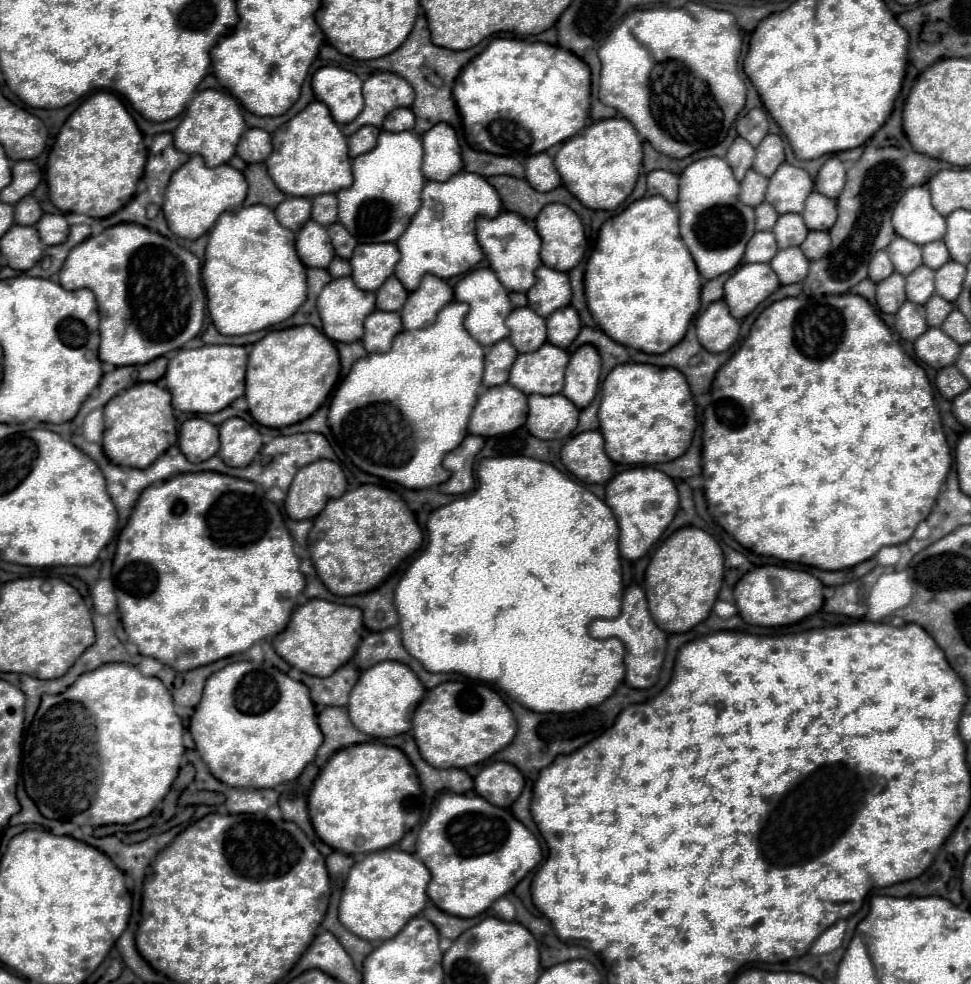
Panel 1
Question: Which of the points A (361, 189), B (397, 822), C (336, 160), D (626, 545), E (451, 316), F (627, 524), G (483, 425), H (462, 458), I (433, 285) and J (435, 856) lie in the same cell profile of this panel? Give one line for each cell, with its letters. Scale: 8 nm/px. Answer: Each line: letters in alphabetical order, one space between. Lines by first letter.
A
B
C
D F
E
G
H
I
J

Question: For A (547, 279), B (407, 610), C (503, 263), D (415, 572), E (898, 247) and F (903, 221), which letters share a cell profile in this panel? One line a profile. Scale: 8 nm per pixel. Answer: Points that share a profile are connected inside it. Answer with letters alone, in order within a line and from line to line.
A
B D
C
E
F

